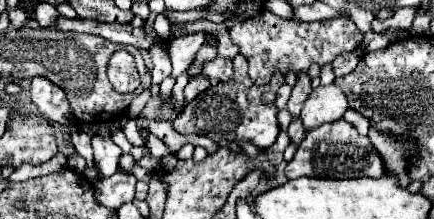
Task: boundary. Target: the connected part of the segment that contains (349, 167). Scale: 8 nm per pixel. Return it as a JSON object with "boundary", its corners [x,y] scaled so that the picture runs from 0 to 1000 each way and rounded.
{"boundary":[[[779,548],[733,594],[714,594],[700,648],[687,667],[677,721],[659,758],[664,813],[687,804],[737,804],[737,813],[876,813],[885,795],[885,749],[848,630],[825,621],[820,584],[797,548]]]}

